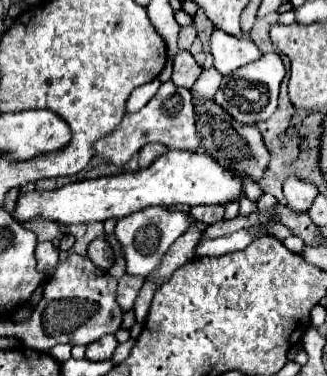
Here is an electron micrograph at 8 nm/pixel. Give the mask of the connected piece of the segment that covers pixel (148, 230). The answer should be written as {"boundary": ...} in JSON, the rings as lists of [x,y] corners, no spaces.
{"boundary":[[[147,207],[141,209],[125,219],[117,221],[115,227],[115,237],[119,239],[121,247],[125,249],[125,259],[127,259],[127,273],[147,277],[161,261],[165,251],[171,247],[171,243],[185,233],[195,223],[191,213],[187,211],[169,211],[165,207]]]}

